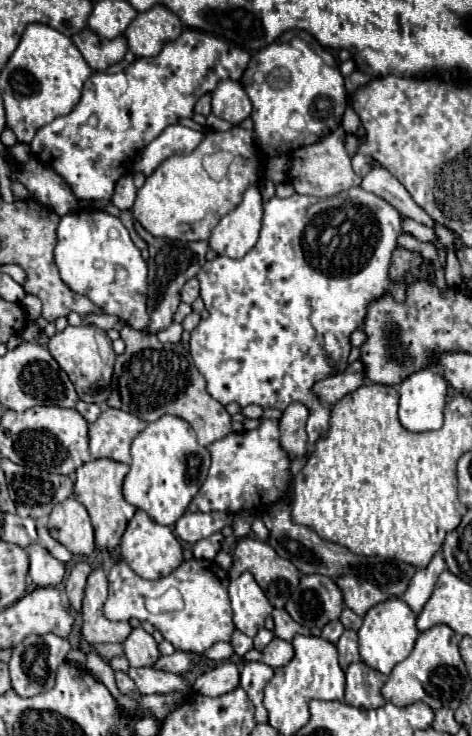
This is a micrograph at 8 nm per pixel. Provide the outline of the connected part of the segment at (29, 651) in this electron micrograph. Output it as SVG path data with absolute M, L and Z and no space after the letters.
M28 636L22 644L18 644L12 650L12 658L8 662L10 668L10 680L12 688L20 696L36 696L44 690L50 690L56 680L56 668L64 662L66 654L70 650L70 642L60 636Z

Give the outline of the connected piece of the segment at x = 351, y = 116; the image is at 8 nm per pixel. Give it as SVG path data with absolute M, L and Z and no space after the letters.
M348 106L348 110L344 112L344 118L342 118L342 128L344 128L348 134L354 134L354 132L358 130L358 126L360 126L358 114L354 112L352 106Z

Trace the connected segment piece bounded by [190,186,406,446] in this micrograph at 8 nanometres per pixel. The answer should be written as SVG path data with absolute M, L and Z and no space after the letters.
M350 188L346 192L340 192L336 196L330 196L328 200L318 200L316 204L308 206L308 196L302 194L292 194L290 198L270 198L264 204L264 218L262 218L262 230L260 230L260 238L256 242L256 246L240 260L232 260L226 256L218 256L212 262L206 262L200 272L198 272L198 280L200 280L200 296L206 304L208 310L208 318L200 320L200 324L192 330L192 338L190 338L190 354L192 360L198 368L198 372L206 378L208 382L208 394L218 400L220 404L230 404L230 402L238 402L240 406L248 406L248 404L258 404L262 408L278 408L284 410L288 404L292 402L302 402L308 406L310 410L310 418L308 418L308 442L310 446L326 432L328 422L330 422L330 410L324 408L318 398L310 392L312 384L322 380L322 376L330 376L330 372L342 372L342 368L346 368L346 360L350 354L350 334L362 326L362 320L366 316L366 304L370 304L370 300L376 300L378 296L384 296L386 292L390 292L396 300L404 300L404 284L392 284L388 278L388 266L390 266L390 256L392 250L396 248L396 236L402 232L400 228L400 212L390 208L390 204L386 204L382 198L358 188Z

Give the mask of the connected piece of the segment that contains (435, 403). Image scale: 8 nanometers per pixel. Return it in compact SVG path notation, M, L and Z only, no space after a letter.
M430 368L410 374L400 384L400 390L398 390L398 394L400 394L400 408L398 408L400 424L410 432L438 430L442 426L442 420L444 420L442 410L444 410L444 404L446 404L446 390L448 390L446 380Z

